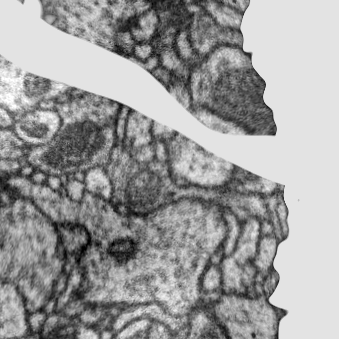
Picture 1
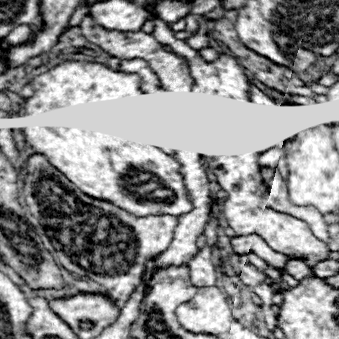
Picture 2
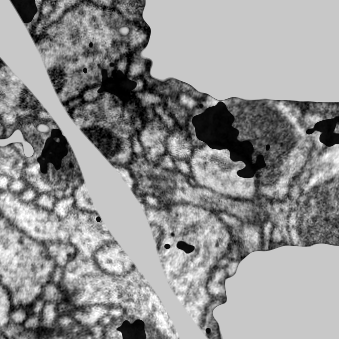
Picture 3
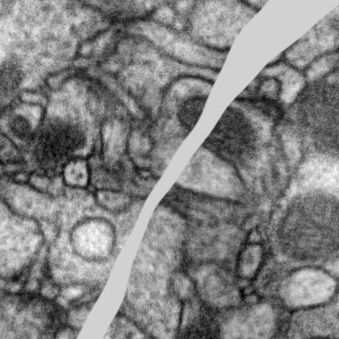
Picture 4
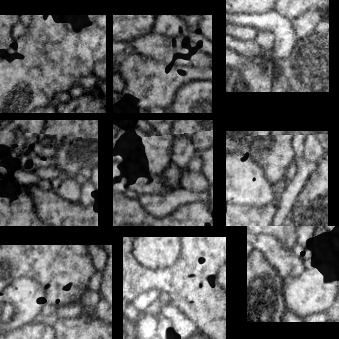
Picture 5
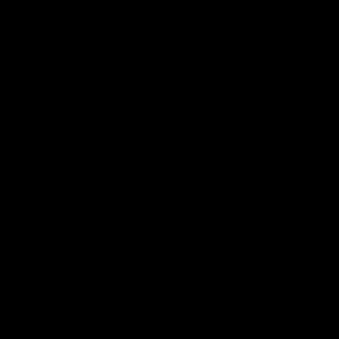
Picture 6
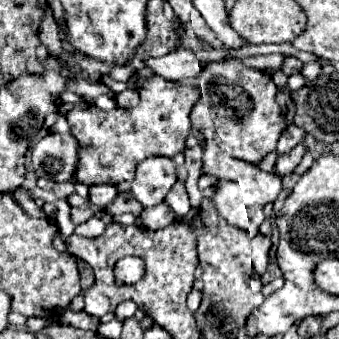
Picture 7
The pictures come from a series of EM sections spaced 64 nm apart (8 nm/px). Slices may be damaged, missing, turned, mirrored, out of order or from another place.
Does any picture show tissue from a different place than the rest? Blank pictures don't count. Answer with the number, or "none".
2

